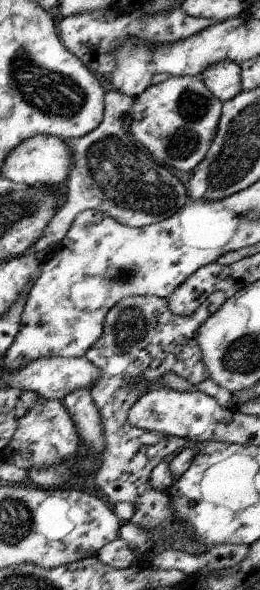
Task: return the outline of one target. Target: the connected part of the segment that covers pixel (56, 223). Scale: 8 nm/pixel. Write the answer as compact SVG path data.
M117 91L104 92L100 124L82 137L63 140L72 158L66 176L66 200L54 218L50 218L50 222L44 226L42 236L34 242L33 252L51 251L58 246L74 218L87 209L111 217L122 225L142 227L169 218L186 204L189 198L186 188L173 176L172 171L148 158L130 138L125 121L132 100L132 97Z

